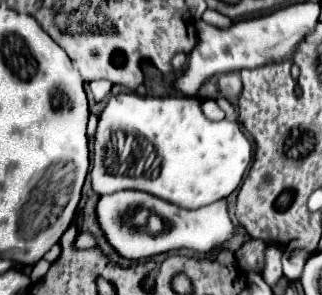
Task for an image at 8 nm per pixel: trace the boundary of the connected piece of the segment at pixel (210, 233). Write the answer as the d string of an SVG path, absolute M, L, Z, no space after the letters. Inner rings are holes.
M122 190L122 192L108 194L108 196L100 196L100 200L96 204L96 220L100 224L100 230L106 236L108 244L122 258L128 258L128 260L142 260L142 258L150 258L150 256L156 256L162 252L182 250L182 248L206 254L206 252L212 252L214 248L220 250L222 244L234 236L234 222L228 216L226 200L218 200L210 206L202 206L196 210L184 210L184 208L178 208L178 206L164 202L142 190ZM152 210L166 224L164 230L160 230L158 234L148 234L136 222L138 212L150 214Z

